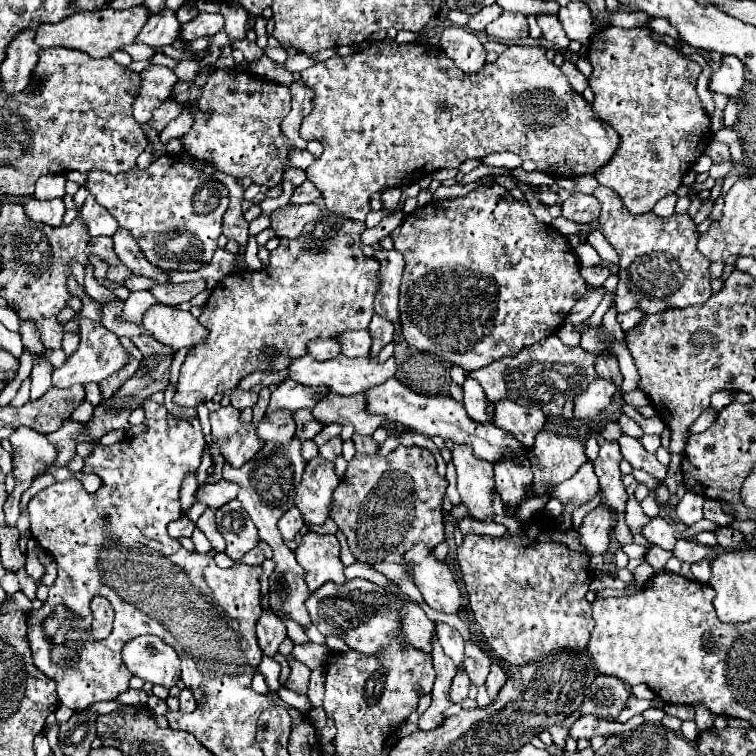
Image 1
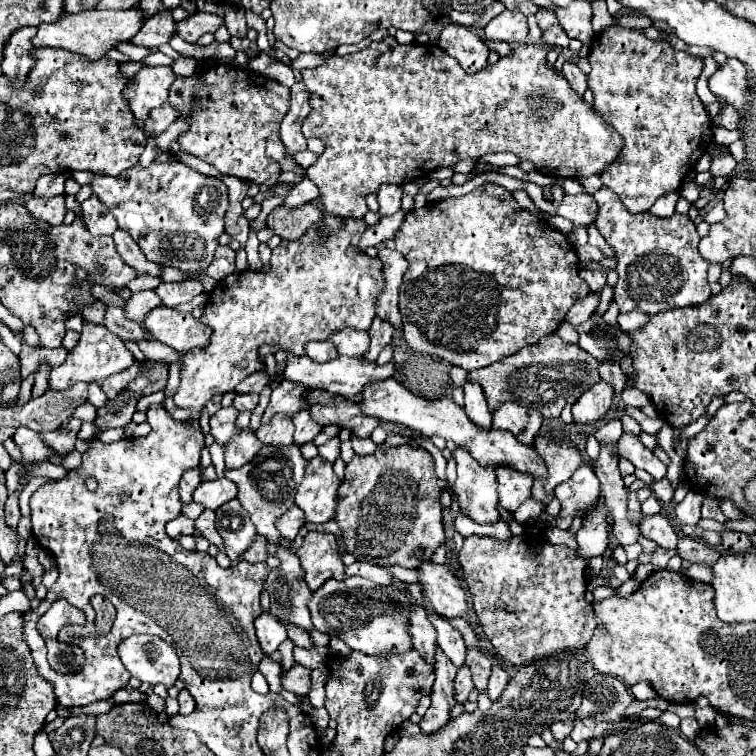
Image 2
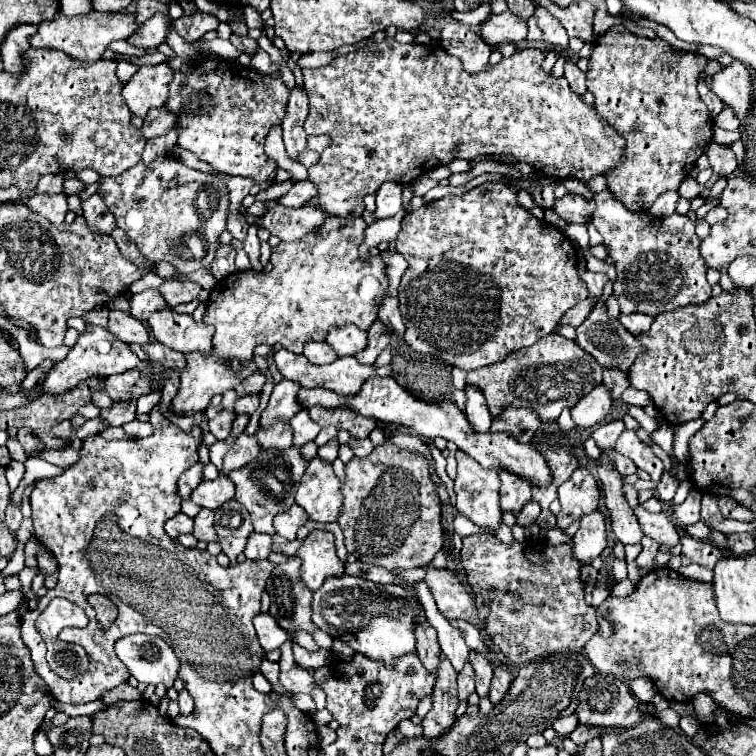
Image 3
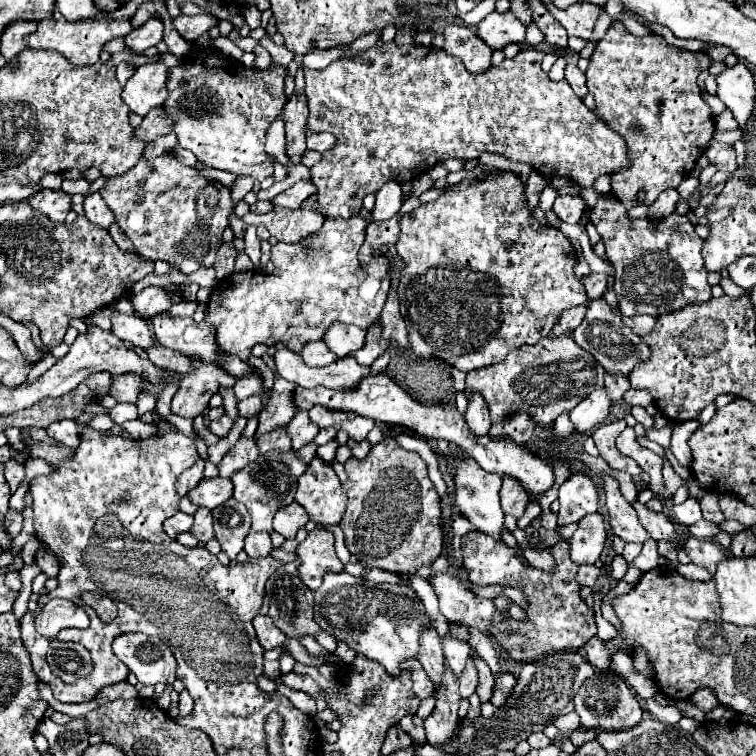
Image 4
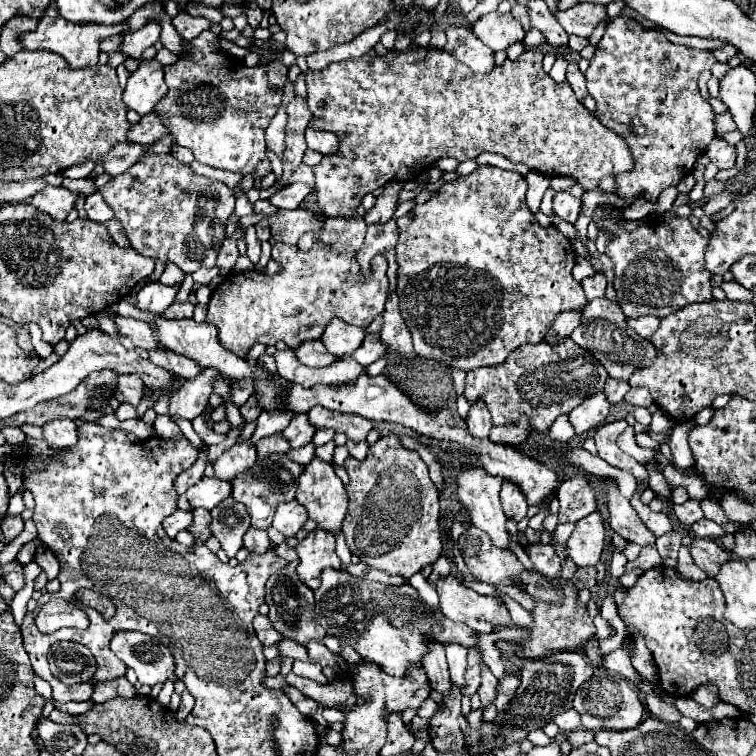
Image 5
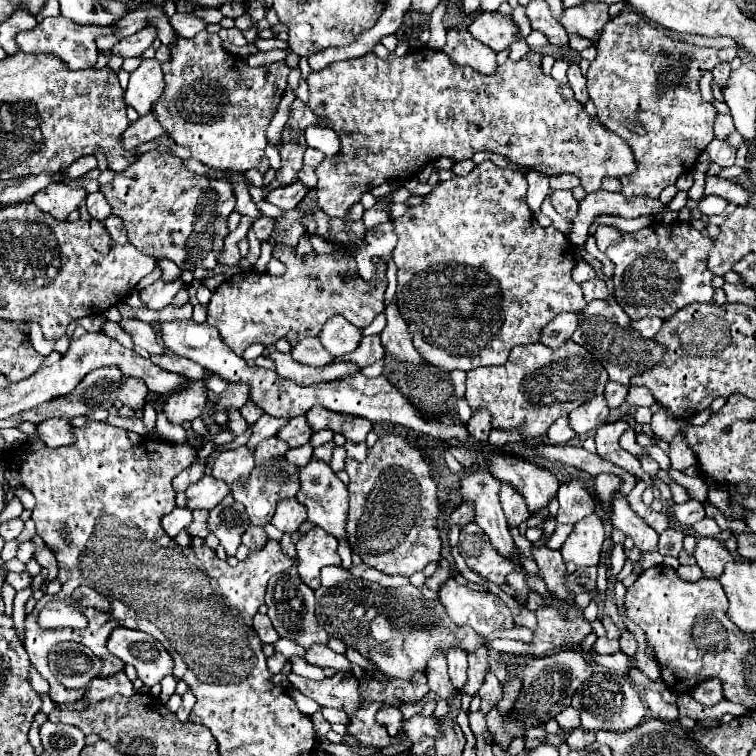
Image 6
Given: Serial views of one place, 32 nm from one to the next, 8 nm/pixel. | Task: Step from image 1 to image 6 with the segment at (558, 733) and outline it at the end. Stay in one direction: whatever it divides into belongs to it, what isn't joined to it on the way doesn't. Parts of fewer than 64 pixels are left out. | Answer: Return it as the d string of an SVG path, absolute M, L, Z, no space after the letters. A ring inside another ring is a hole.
M566 708L566 710L560 712L554 720L558 722L558 726L560 726L562 730L574 730L574 728L580 726L580 714L578 714L574 708Z

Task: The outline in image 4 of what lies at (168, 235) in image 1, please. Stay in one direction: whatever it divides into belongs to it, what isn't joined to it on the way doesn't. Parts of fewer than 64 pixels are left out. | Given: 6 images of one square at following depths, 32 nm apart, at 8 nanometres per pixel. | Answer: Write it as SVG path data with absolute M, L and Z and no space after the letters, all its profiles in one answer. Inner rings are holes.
M162 154L154 160L140 158L128 172L108 178L100 188L100 196L140 256L152 262L166 260L184 274L214 264L222 232L232 214L230 190L180 164L172 154Z

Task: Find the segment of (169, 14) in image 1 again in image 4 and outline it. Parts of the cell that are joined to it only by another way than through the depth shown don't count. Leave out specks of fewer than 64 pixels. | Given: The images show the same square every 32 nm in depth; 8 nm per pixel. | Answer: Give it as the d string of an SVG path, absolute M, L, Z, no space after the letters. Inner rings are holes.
M152 16L146 24L142 24L140 28L136 28L136 32L132 32L132 36L126 36L126 46L136 52L142 54L146 48L156 46L158 42L162 42L164 36L164 24L160 16Z

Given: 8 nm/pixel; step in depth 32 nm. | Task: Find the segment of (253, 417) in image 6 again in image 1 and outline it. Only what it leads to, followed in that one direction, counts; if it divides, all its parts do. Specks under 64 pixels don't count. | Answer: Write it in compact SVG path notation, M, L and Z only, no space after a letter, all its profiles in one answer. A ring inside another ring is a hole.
M234 388L228 392L230 396L230 404L238 410L244 410L244 408L252 408L256 404L256 392L252 390L242 390L242 388Z

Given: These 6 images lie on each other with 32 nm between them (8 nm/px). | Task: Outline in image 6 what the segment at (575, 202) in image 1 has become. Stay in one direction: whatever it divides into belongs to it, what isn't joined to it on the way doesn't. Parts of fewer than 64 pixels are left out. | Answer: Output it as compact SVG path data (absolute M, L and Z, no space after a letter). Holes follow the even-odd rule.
M556 190L552 194L552 206L556 208L556 212L566 218L566 220L574 220L578 214L578 200L572 196L570 190Z

